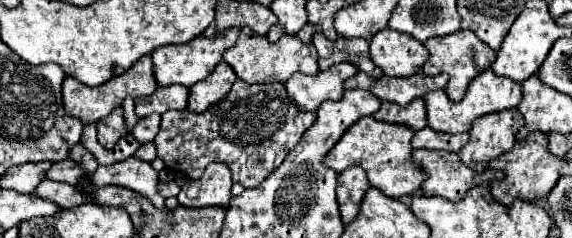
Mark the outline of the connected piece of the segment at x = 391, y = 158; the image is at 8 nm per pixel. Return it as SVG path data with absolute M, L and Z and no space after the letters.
M364 116L356 124L352 124L344 136L338 140L338 144L324 156L324 166L332 168L334 172L342 172L348 166L356 164L366 170L368 182L382 190L390 198L400 198L406 194L412 194L420 190L426 174L414 166L412 162L412 146L410 140L414 136L412 128L398 126L398 124L386 124L378 122L374 116Z

